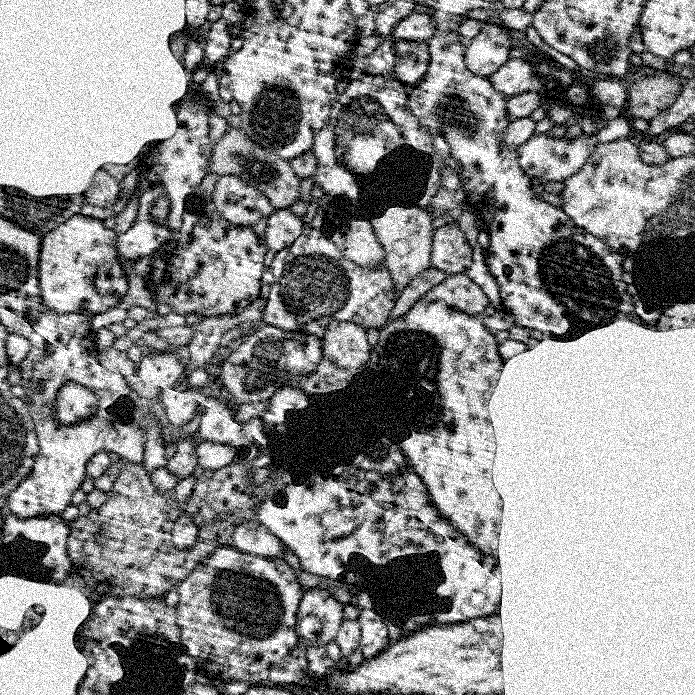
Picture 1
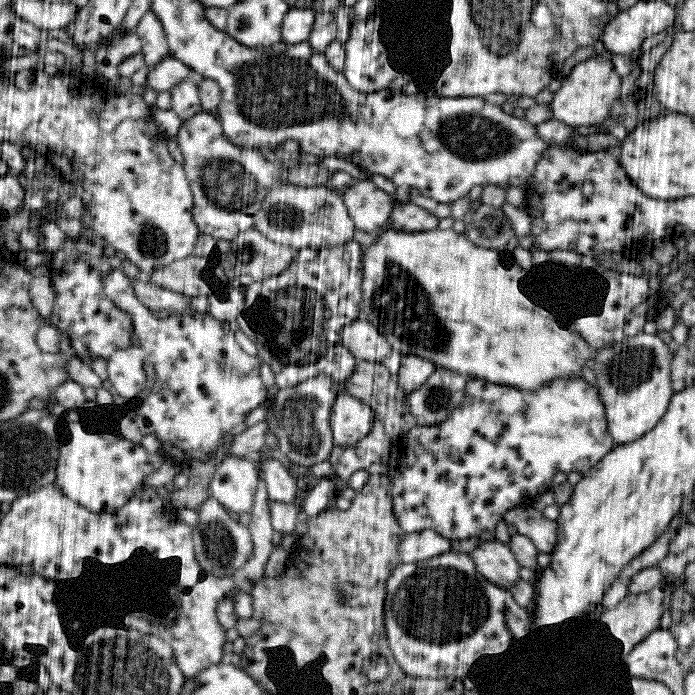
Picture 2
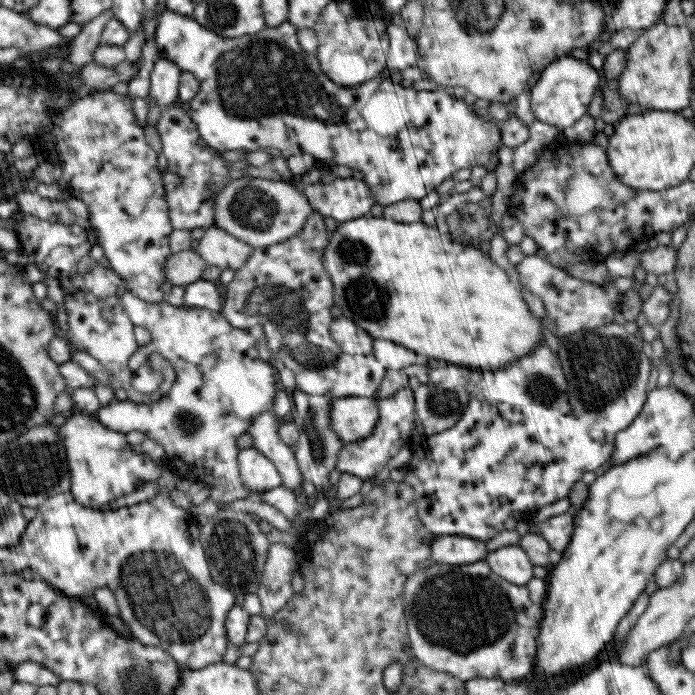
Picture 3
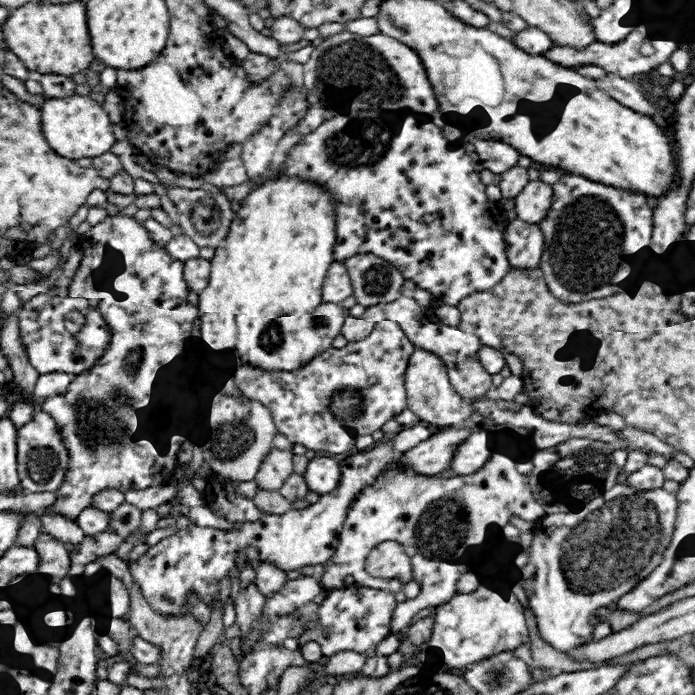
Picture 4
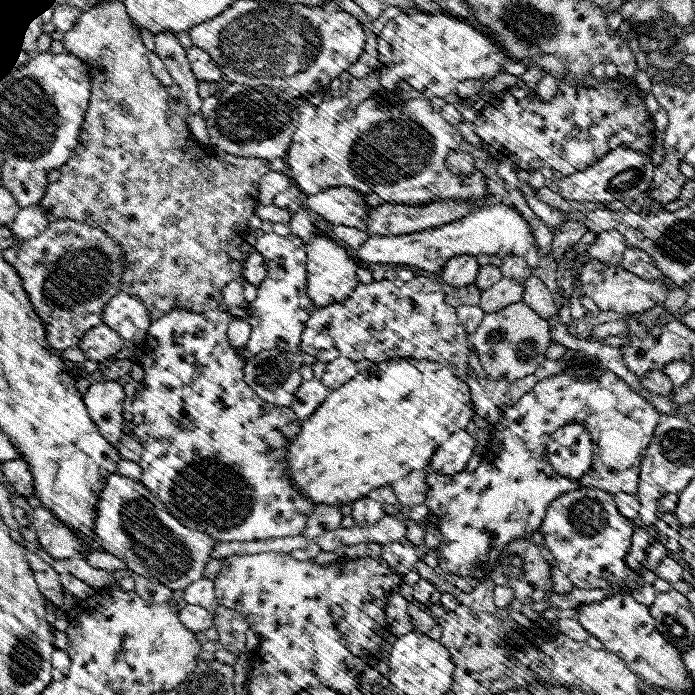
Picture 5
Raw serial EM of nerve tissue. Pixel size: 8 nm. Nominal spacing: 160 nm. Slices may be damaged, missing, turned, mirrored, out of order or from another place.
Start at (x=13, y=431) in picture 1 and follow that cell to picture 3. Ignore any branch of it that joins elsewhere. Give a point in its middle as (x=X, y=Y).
(x=78, y=646)

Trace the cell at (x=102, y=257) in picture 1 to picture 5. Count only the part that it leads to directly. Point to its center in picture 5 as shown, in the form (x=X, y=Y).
(x=432, y=52)

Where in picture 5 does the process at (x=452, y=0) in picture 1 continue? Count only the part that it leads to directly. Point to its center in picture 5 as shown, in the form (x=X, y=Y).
(x=505, y=497)

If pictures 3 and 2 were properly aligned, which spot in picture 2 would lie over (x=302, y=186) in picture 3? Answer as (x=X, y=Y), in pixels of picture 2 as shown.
(x=322, y=192)

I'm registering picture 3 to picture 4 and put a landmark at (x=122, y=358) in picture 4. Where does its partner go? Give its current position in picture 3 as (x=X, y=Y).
(x=325, y=98)

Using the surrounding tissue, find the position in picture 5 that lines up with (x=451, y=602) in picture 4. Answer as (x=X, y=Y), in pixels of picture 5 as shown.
(x=430, y=92)

